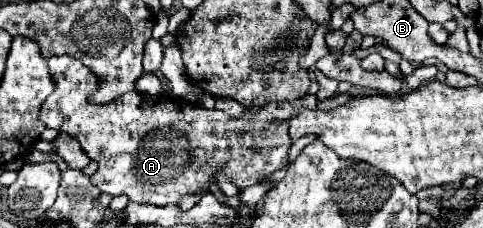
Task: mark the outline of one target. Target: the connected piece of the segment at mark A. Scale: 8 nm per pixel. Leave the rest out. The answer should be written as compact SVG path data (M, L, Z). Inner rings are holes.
M52 56L48 68L56 90L40 110L40 120L46 128L70 134L80 142L88 158L98 162L92 182L100 192L126 194L134 202L154 206L180 204L184 196L210 194L210 182L216 182L218 170L224 170L236 188L246 188L262 176L286 168L292 146L288 122L300 108L318 108L318 98L304 94L298 100L266 104L256 114L246 112L232 118L222 110L206 110L170 94L150 96L136 90L108 104L94 104L88 102L88 96L98 90L100 80L82 62L70 56Z

